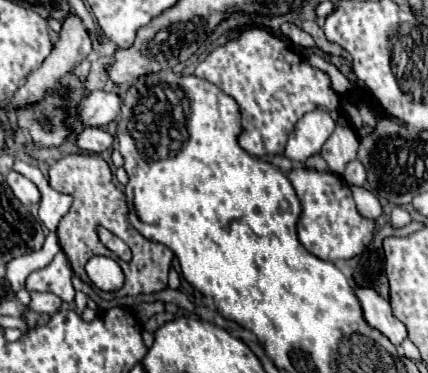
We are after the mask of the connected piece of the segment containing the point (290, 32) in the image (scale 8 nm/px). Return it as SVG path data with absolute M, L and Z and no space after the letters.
M288 22L282 24L282 28L280 28L280 38L288 40L288 42L294 44L294 46L302 46L302 48L312 48L312 46L314 46L314 38L312 38L310 34L302 32L298 26L288 24Z

